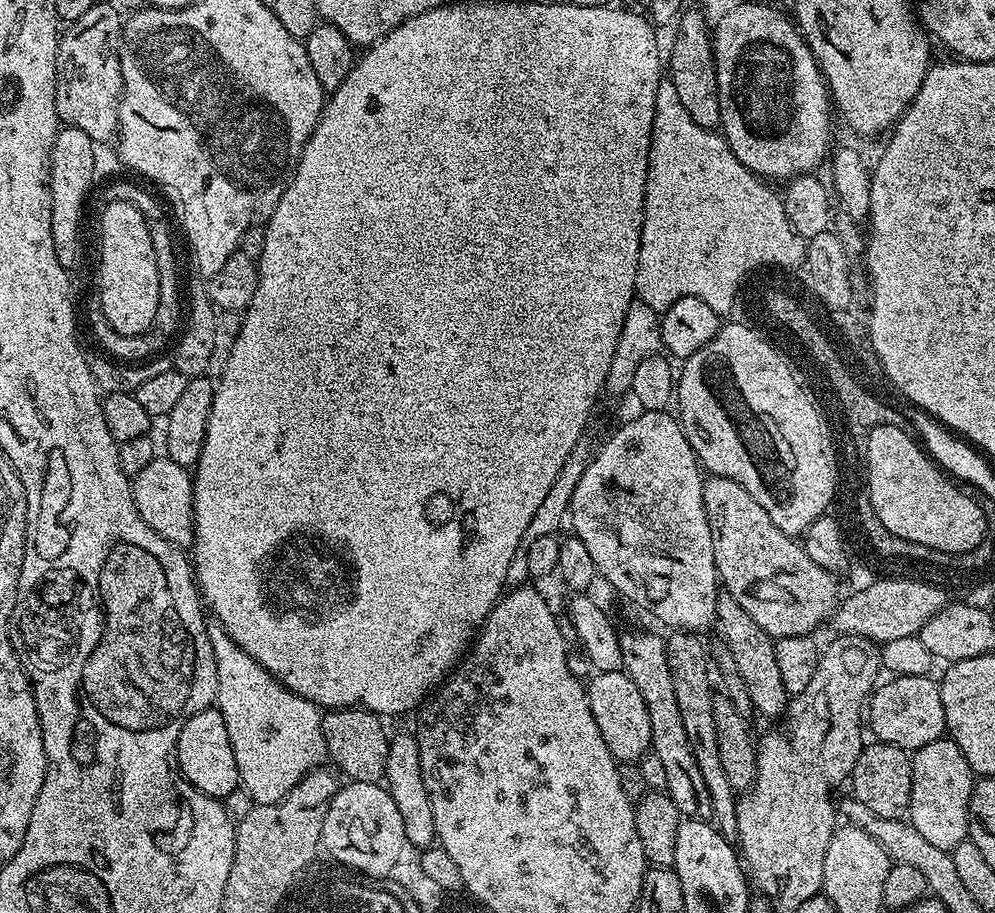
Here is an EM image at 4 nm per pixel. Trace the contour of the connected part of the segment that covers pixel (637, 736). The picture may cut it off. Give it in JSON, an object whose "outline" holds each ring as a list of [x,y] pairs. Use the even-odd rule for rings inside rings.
{"outline":[[[596,672],[592,681],[587,681],[588,701],[594,714],[594,722],[598,722],[598,730],[602,730],[602,738],[610,750],[610,754],[618,762],[636,762],[651,749],[650,714],[646,710],[646,702],[642,702],[642,690],[634,686],[628,673]]]}

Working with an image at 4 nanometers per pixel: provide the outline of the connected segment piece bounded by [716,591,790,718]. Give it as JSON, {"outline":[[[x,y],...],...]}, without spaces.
{"outline":[[[721,591],[716,598],[716,630],[722,636],[723,647],[732,654],[734,663],[738,667],[740,676],[745,682],[755,711],[761,715],[781,717],[787,709],[790,699],[782,682],[781,671],[778,669],[775,641],[758,626],[746,610],[735,602],[733,596],[726,591]]]}

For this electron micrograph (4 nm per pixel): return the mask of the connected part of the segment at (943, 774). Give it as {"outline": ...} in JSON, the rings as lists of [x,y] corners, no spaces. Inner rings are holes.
{"outline":[[[941,738],[915,749],[912,758],[912,797],[907,819],[938,849],[951,853],[961,842],[969,839],[968,807],[972,797],[974,773],[962,750],[951,738]]]}

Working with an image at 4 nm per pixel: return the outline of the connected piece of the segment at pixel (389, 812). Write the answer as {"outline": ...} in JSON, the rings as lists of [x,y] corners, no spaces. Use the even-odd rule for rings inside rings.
{"outline":[[[345,783],[345,788],[329,800],[331,817],[327,818],[324,835],[325,850],[333,855],[336,864],[365,877],[387,877],[406,849],[402,814],[394,806],[387,787],[380,784]]]}

